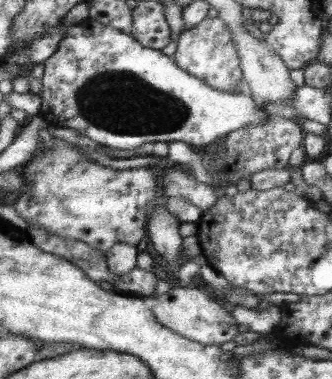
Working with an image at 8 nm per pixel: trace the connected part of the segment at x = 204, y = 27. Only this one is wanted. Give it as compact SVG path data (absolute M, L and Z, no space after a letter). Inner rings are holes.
M205 16L199 24L179 34L173 60L189 74L205 81L214 89L240 92L242 84L244 85L244 74L240 68L240 56L237 54L235 44L232 30L220 17L207 18Z

